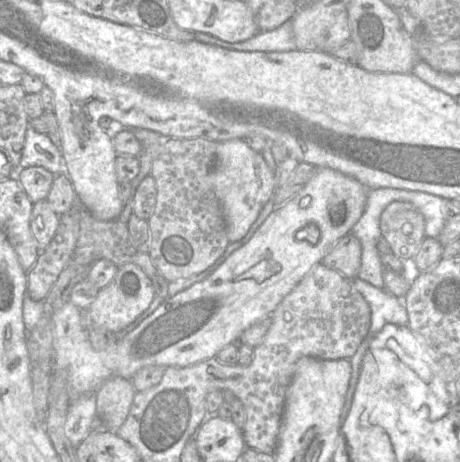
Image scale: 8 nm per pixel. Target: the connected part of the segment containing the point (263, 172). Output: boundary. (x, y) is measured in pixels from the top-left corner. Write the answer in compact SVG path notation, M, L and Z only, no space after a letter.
M231 139L217 142L211 184L221 205L227 238L234 243L244 238L271 199L275 190L275 174L261 153L253 151L244 140Z

